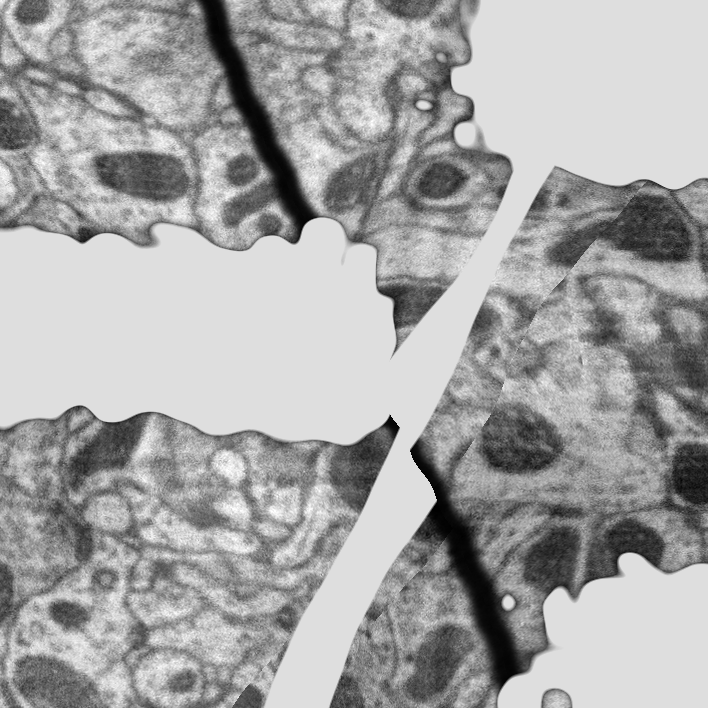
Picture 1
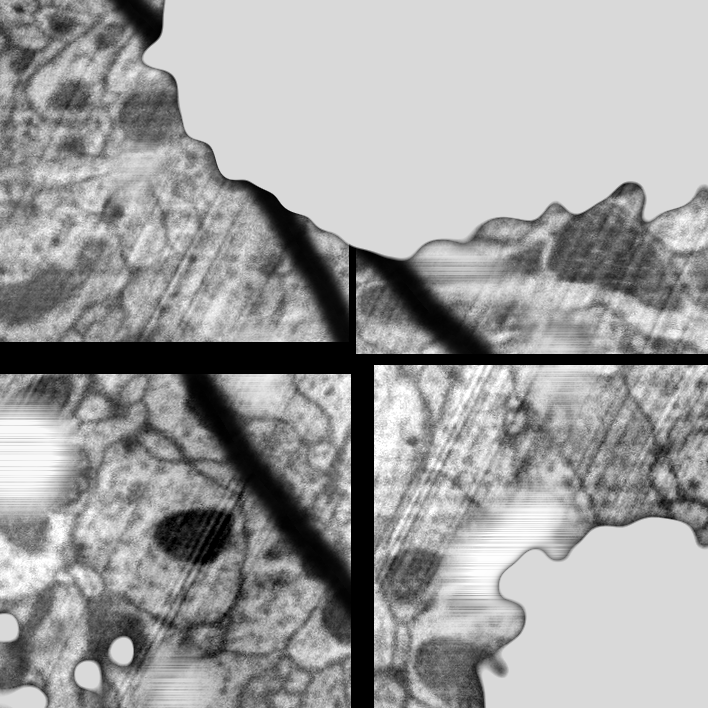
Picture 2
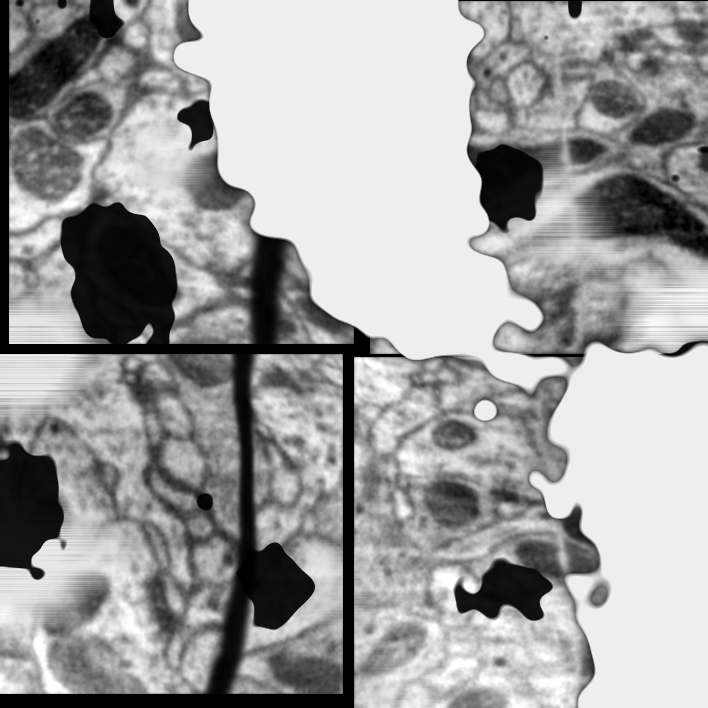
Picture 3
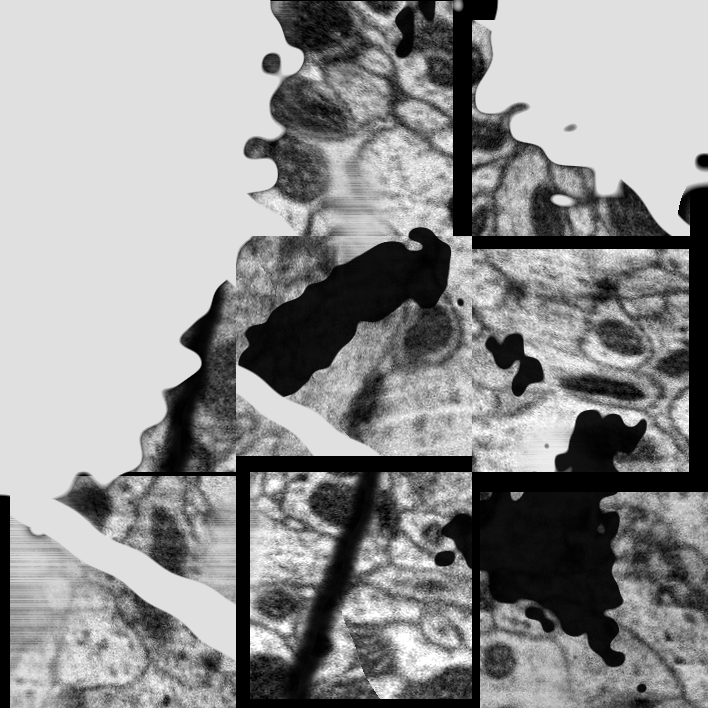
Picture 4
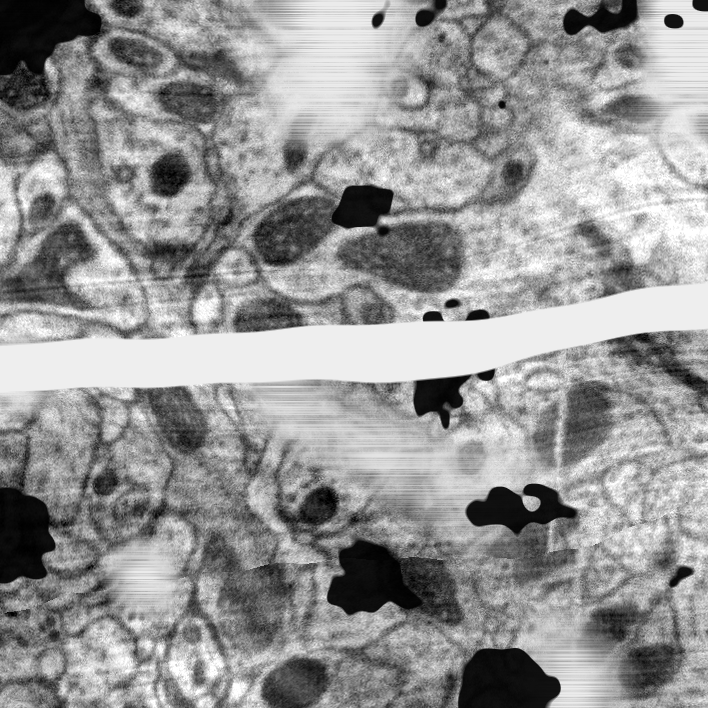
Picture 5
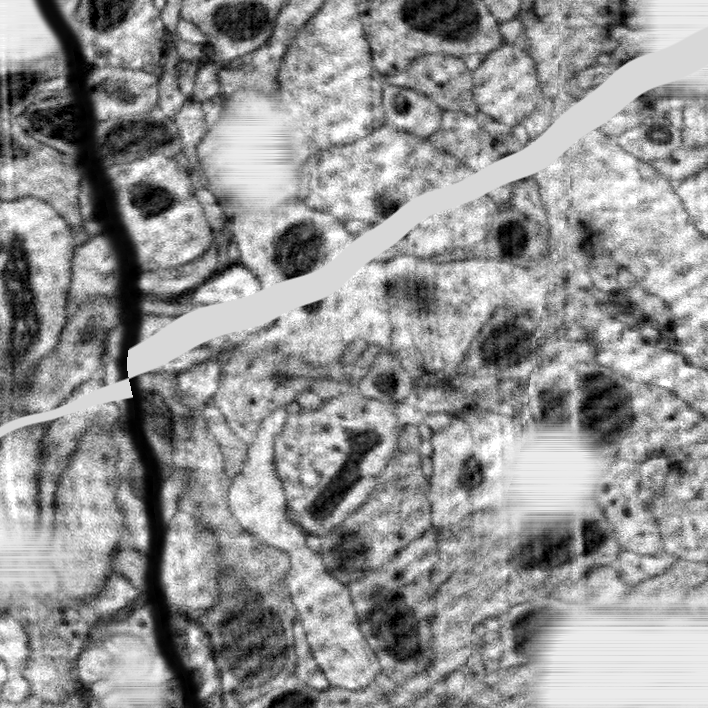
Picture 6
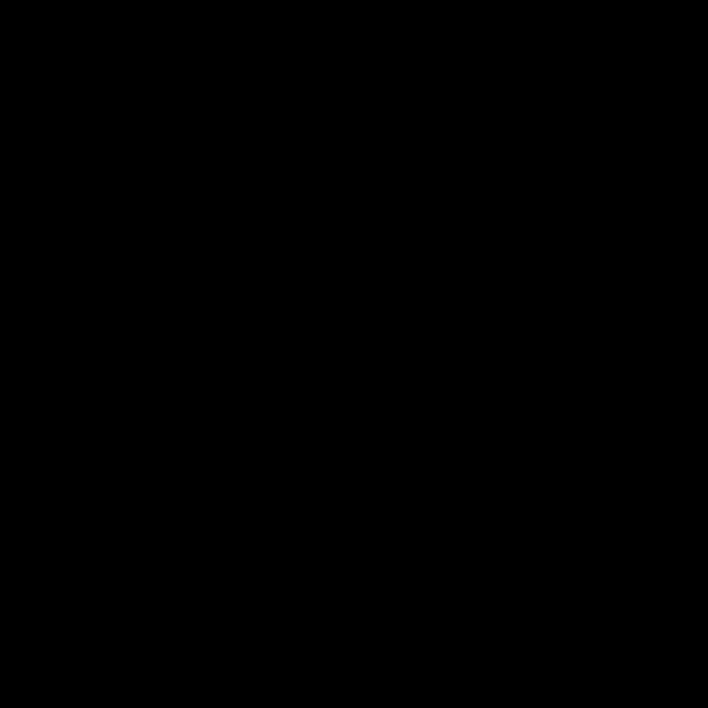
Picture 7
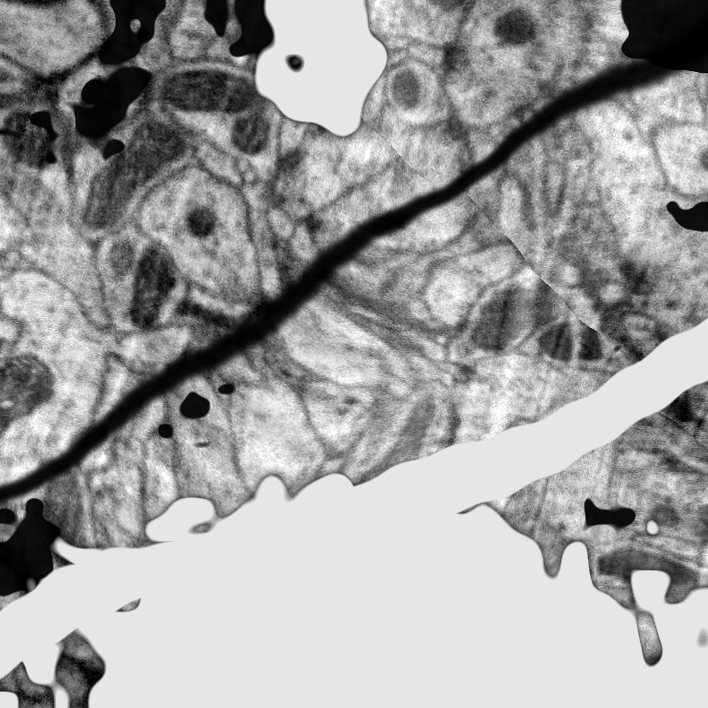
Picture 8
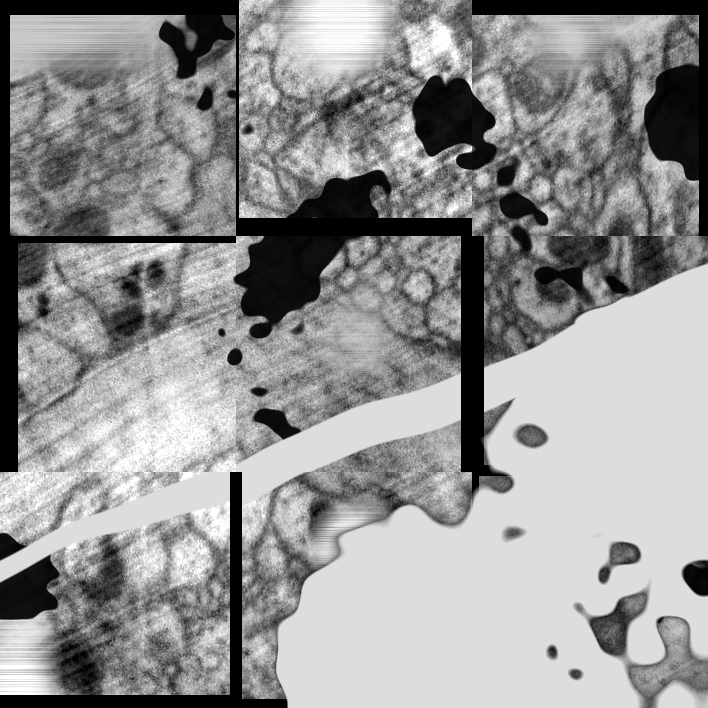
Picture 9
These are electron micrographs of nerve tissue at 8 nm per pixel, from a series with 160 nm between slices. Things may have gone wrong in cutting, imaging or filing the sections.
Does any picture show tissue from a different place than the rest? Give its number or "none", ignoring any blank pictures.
9

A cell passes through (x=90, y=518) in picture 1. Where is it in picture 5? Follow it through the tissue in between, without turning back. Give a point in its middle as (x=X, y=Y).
(x=171, y=545)

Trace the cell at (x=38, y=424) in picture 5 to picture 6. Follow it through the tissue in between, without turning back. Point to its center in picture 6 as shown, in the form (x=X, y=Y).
(x=89, y=525)

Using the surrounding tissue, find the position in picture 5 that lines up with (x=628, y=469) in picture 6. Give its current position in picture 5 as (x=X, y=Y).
(x=602, y=475)

